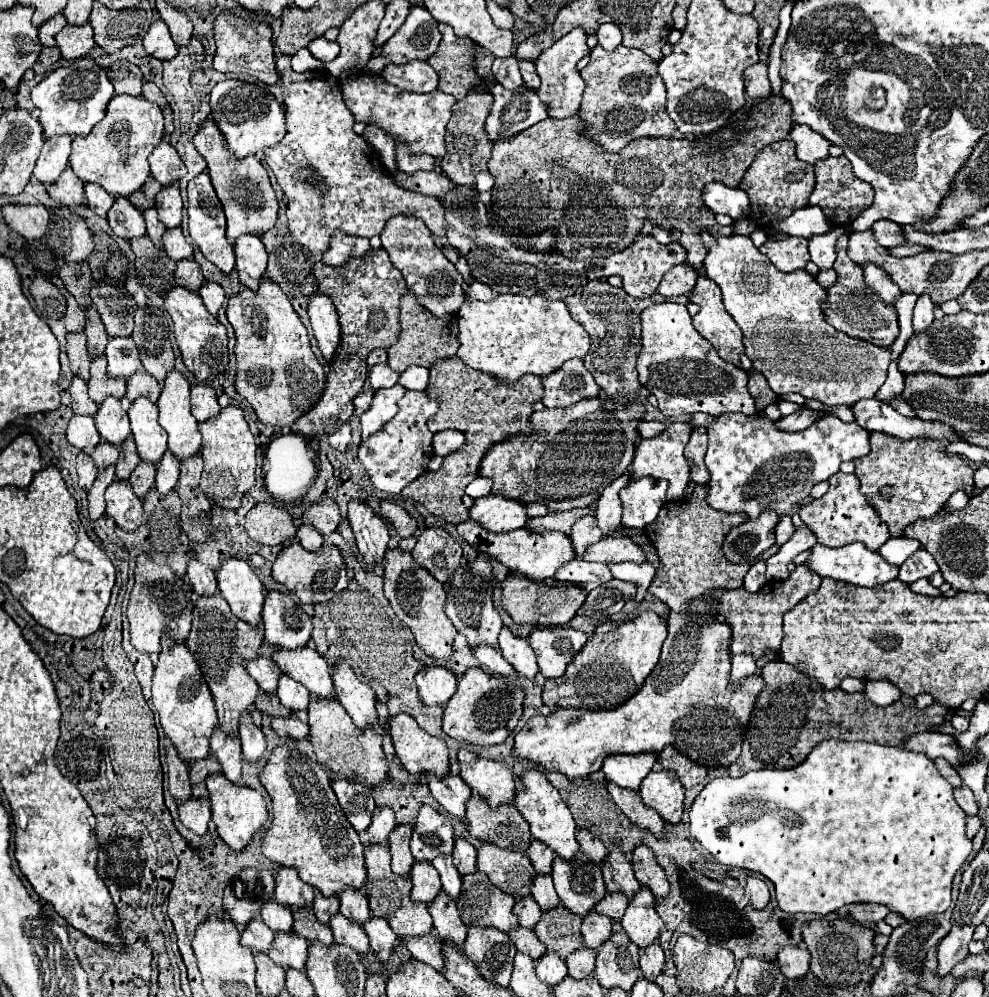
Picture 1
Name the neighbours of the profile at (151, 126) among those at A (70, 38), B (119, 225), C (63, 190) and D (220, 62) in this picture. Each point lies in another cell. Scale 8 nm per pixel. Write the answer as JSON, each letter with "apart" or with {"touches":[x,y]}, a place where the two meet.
{"A":"apart","B":{"touches":[122,196]},"C":{"touches":[76,174]},"D":"apart"}

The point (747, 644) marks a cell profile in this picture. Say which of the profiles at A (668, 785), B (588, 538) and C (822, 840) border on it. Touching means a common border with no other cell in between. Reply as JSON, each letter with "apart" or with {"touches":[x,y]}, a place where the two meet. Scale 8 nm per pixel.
{"A":"apart","B":"apart","C":"apart"}

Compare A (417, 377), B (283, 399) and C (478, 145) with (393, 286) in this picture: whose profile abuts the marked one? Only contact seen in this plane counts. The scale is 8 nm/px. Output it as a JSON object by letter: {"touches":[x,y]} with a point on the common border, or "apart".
{"A":"apart","B":{"touches":[317,402]},"C":"apart"}

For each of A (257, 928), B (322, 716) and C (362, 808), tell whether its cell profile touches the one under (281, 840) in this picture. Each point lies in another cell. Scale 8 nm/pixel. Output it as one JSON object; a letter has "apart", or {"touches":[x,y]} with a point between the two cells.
{"A":"apart","B":{"touches":[321,765]},"C":{"touches":[343,810]}}

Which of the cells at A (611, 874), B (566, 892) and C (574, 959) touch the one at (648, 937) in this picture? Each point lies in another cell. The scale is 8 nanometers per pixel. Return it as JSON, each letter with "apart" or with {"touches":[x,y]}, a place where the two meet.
{"A":{"touches":[636,893]},"B":"apart","C":"apart"}

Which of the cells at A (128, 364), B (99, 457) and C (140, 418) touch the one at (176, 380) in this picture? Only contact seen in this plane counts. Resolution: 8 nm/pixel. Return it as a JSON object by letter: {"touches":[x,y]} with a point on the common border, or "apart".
{"A":"apart","B":"apart","C":{"touches":[162,427]}}

